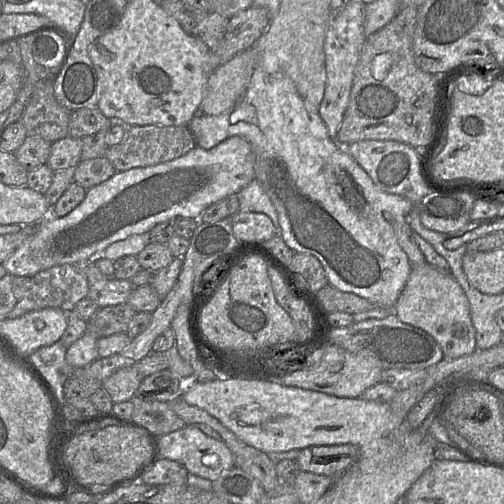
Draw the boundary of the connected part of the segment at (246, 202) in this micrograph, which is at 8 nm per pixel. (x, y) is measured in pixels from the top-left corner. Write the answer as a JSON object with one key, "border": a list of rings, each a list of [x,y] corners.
{"border":[[[256,178],[253,179],[237,195],[240,202],[239,211],[266,214],[276,229],[276,235],[281,235],[281,227],[276,208],[261,181]]]}

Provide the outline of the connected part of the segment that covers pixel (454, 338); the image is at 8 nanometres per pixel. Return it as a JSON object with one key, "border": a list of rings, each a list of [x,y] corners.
{"border":[[[427,262],[412,265],[407,282],[393,307],[393,313],[401,322],[431,335],[442,349],[444,358],[459,358],[477,349],[469,301],[462,287],[451,273],[444,274]]]}

